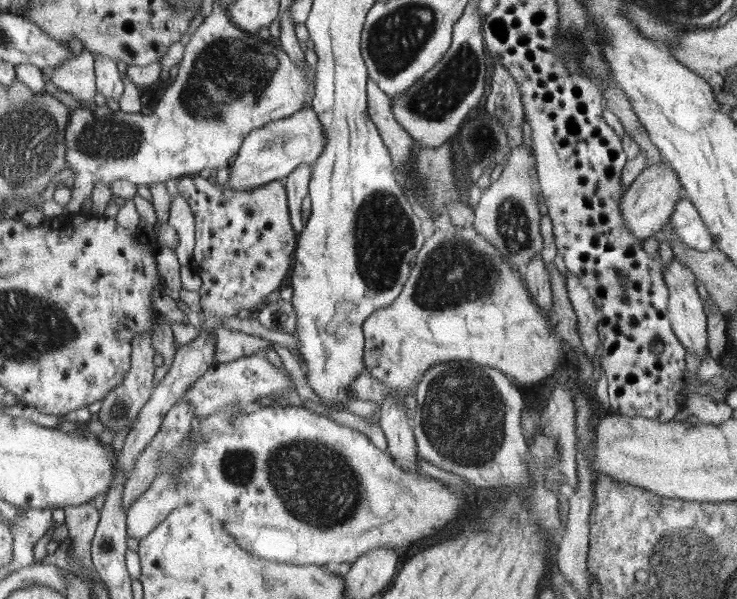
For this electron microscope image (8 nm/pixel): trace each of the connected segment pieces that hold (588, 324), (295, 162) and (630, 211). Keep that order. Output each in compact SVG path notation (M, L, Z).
M566 278L566 290L574 312L577 314L582 352L584 352L584 356L588 356L588 360L592 360L596 346L598 346L598 330L596 330L598 318L594 302L588 296L587 290L578 282L574 282L574 278Z
M311 106L291 117L270 122L245 137L241 152L232 160L229 168L227 186L232 191L248 191L270 182L284 180L298 165L314 164L322 152L325 152L326 144L329 144L329 140L326 139L325 127Z
M663 159L662 164L645 168L620 197L620 214L622 214L624 226L638 242L643 243L650 236L654 237L654 234L662 230L672 216L672 211L678 204L681 194L684 194L683 190L670 162Z

